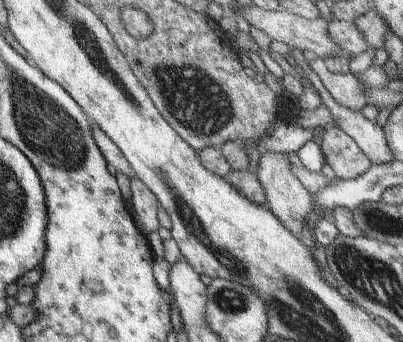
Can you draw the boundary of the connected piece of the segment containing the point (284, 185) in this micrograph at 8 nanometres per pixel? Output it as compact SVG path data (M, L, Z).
M274 151L261 153L256 174L267 196L266 206L274 212L275 218L279 218L279 222L285 224L287 230L300 237L304 234L303 228L307 224L307 218L313 214L313 202L310 193L292 173L288 155L285 152Z

